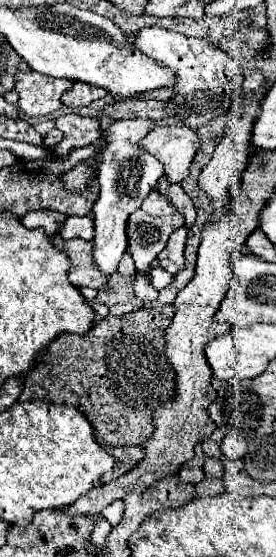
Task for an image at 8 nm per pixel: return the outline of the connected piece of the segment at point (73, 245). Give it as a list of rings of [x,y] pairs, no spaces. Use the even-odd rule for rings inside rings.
[[[55,237],[55,246],[68,254],[71,260],[71,267],[68,272],[68,279],[75,287],[91,287],[97,291],[107,291],[107,275],[99,271],[99,267],[93,263],[93,241],[73,239],[65,241],[61,237]]]

